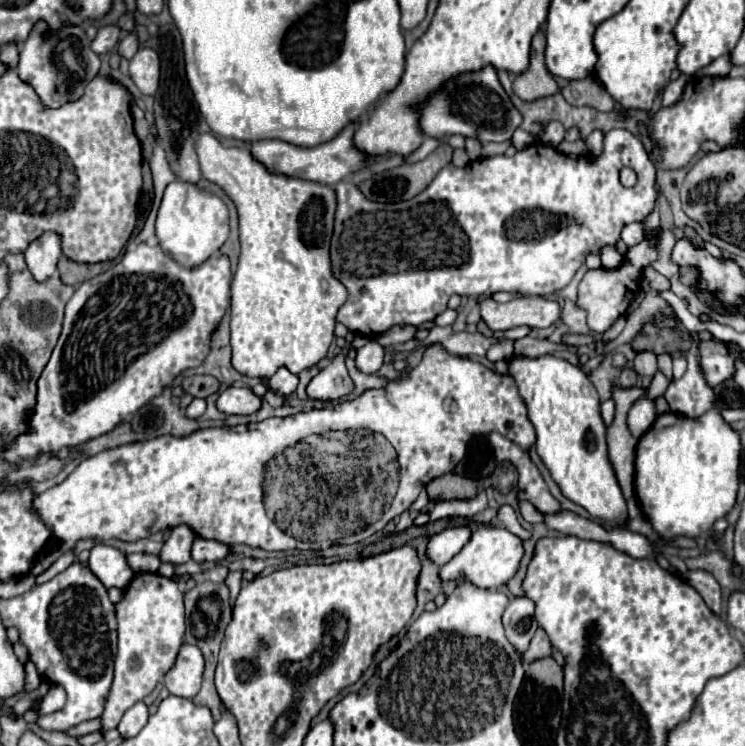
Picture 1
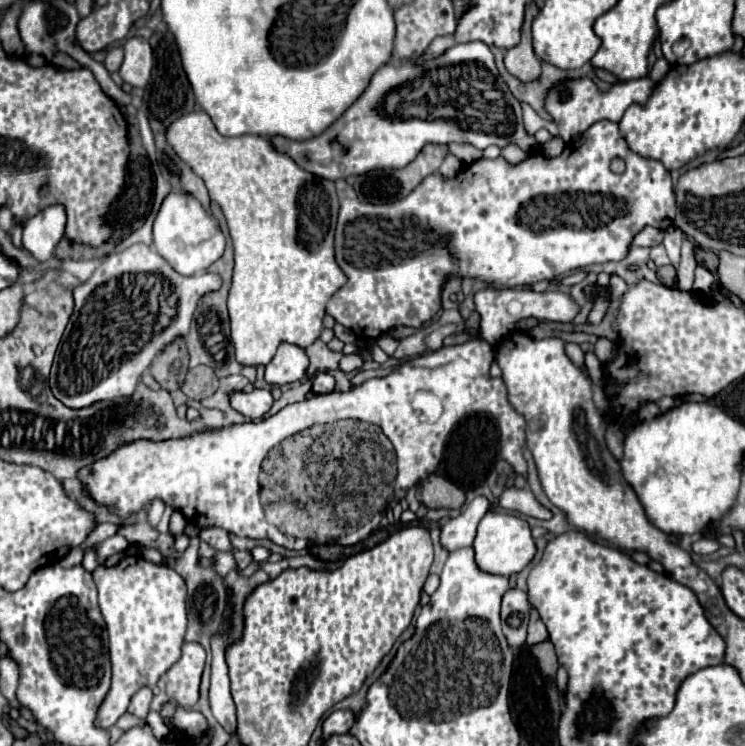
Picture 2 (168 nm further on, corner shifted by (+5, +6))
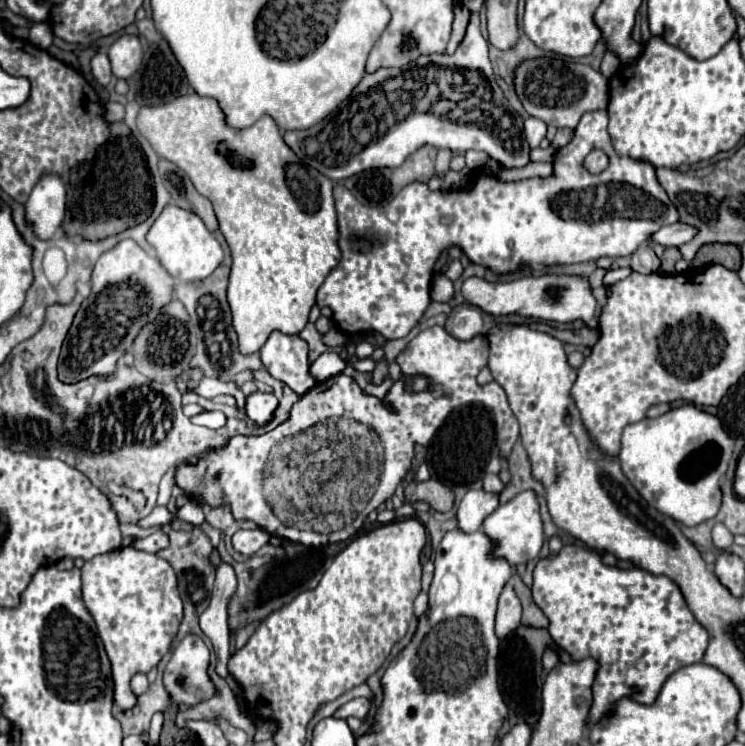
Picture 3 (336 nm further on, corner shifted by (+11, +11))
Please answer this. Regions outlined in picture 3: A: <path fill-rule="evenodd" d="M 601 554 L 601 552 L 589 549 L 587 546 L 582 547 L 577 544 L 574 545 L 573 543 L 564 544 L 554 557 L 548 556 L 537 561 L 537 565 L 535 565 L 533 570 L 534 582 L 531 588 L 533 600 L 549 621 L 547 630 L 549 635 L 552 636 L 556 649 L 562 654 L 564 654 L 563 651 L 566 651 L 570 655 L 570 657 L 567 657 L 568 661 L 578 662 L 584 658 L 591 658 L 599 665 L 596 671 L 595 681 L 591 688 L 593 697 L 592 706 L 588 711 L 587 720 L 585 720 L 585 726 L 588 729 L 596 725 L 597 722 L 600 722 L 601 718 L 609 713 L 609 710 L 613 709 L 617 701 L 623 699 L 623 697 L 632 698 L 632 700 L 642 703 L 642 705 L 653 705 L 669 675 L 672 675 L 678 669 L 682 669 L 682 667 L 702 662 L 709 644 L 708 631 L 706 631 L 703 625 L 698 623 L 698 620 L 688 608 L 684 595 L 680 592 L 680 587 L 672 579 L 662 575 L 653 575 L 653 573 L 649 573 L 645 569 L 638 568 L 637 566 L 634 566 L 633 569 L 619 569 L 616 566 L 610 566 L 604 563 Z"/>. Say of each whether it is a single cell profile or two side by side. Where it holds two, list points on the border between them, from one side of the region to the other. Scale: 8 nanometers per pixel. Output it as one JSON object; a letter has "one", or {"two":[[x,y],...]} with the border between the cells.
{"A":"one"}

